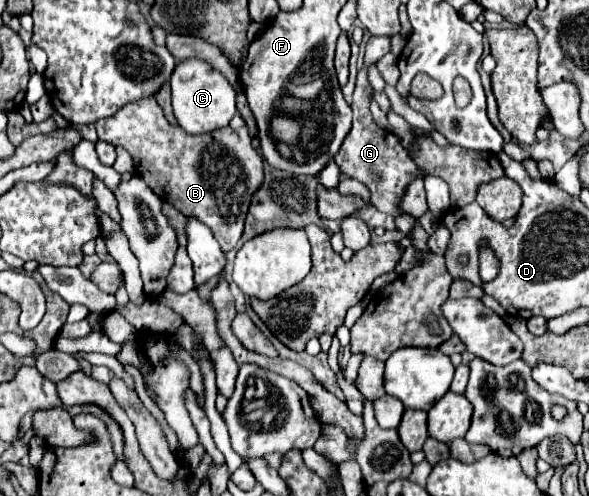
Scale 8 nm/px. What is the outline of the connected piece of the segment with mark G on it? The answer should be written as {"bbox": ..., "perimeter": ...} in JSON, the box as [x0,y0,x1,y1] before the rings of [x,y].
{"bbox":[333,37,421,215],"perimeter":[[[371,37],[369,43],[365,45],[365,65],[363,69],[359,69],[357,73],[357,85],[355,85],[355,93],[353,93],[353,103],[351,103],[351,109],[353,109],[353,127],[349,131],[349,135],[345,137],[341,149],[337,151],[337,155],[333,157],[335,163],[339,165],[339,169],[365,183],[369,193],[371,193],[371,203],[387,213],[387,215],[401,215],[399,211],[399,201],[403,197],[403,191],[407,189],[407,185],[421,175],[421,171],[417,169],[417,165],[411,161],[411,157],[407,155],[407,151],[403,149],[403,145],[399,143],[399,137],[393,135],[391,131],[387,129],[381,129],[375,125],[373,117],[371,117],[371,111],[369,111],[369,103],[371,103],[371,95],[373,95],[373,87],[369,85],[369,79],[367,79],[367,69],[369,65],[377,63],[385,53],[389,53],[389,37]]]}

